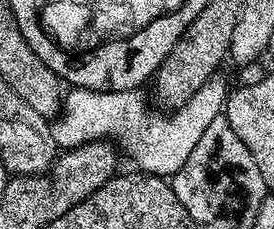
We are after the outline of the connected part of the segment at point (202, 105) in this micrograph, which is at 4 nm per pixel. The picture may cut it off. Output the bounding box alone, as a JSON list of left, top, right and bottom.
[51,75,229,179]

